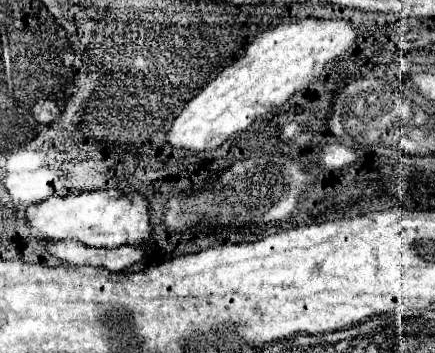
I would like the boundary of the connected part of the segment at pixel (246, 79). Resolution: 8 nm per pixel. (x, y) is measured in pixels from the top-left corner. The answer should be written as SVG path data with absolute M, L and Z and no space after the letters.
M304 19L262 31L246 49L242 59L226 67L198 97L186 105L166 133L168 143L182 149L206 149L206 145L222 145L226 137L248 129L256 117L286 103L292 95L306 91L324 71L324 65L352 47L354 41L356 29L346 21Z

